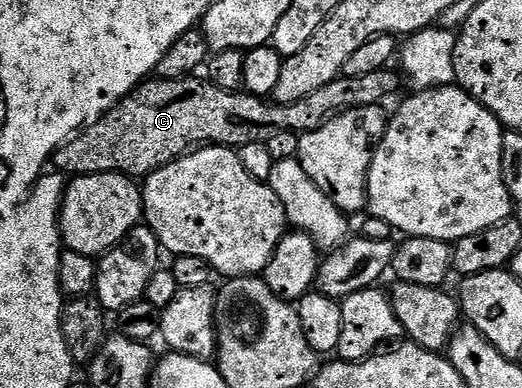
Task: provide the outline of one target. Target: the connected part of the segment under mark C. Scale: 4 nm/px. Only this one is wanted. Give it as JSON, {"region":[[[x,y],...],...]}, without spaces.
{"region":[[[392,67],[380,68],[375,70],[375,74],[359,74],[358,76],[340,75],[337,79],[327,82],[327,86],[321,87],[319,90],[315,90],[315,94],[310,94],[309,97],[303,98],[303,102],[291,102],[290,104],[279,104],[269,98],[262,98],[260,96],[253,96],[247,91],[232,92],[231,90],[223,90],[219,86],[215,86],[208,79],[202,78],[186,78],[183,80],[163,80],[160,78],[150,78],[145,81],[144,84],[140,84],[136,90],[127,98],[123,98],[111,109],[108,114],[102,119],[98,120],[96,124],[90,124],[84,130],[77,133],[72,140],[68,140],[66,144],[53,155],[51,164],[58,172],[68,174],[70,177],[86,176],[87,174],[99,174],[100,172],[118,172],[124,176],[132,176],[134,178],[144,178],[151,175],[155,169],[161,168],[164,164],[169,164],[173,160],[179,159],[180,156],[184,156],[187,152],[192,152],[194,148],[200,148],[202,146],[208,146],[210,144],[219,144],[227,148],[238,149],[242,144],[260,144],[267,141],[273,134],[279,134],[280,131],[291,131],[295,133],[310,132],[315,128],[321,127],[330,116],[339,113],[346,112],[352,108],[358,108],[359,106],[371,106],[372,104],[384,105],[385,99],[388,96],[393,96],[400,90],[401,84],[403,88],[403,80],[396,71],[393,73]]]}

